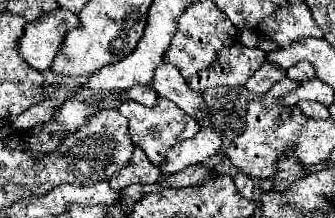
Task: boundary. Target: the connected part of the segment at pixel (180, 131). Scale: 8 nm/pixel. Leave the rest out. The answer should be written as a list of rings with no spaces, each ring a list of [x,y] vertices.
[[[162,97],[158,99],[156,107],[144,107],[136,101],[126,101],[126,103],[120,105],[118,111],[120,111],[120,115],[124,115],[128,119],[128,135],[132,139],[132,143],[142,147],[144,153],[148,155],[148,159],[154,165],[164,161],[166,151],[172,145],[176,145],[184,139],[190,139],[196,131],[200,131],[200,125],[190,115],[186,115],[186,111],[182,111],[176,103],[172,103],[168,99],[162,99]]]

